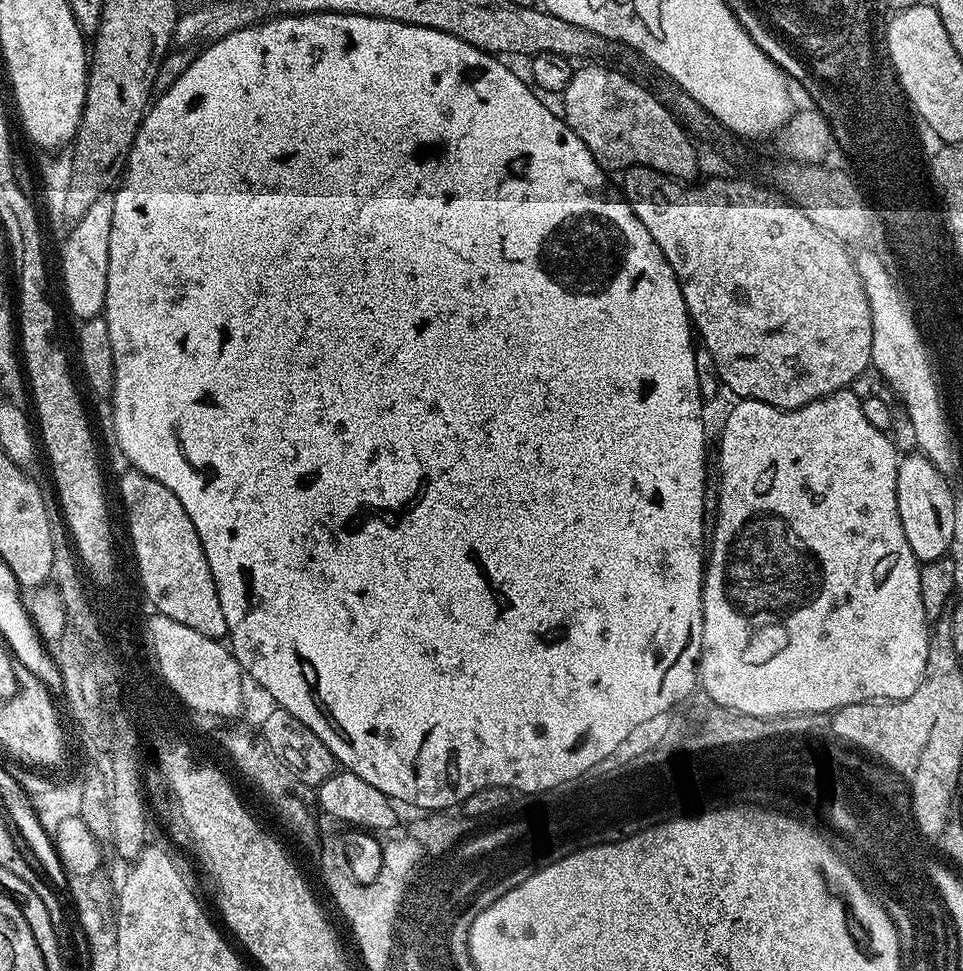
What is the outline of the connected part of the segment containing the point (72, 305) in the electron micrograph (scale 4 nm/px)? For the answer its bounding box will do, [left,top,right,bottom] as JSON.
[60,196,114,322]

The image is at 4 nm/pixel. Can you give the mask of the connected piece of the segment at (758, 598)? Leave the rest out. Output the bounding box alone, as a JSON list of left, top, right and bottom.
[698,390,930,716]

